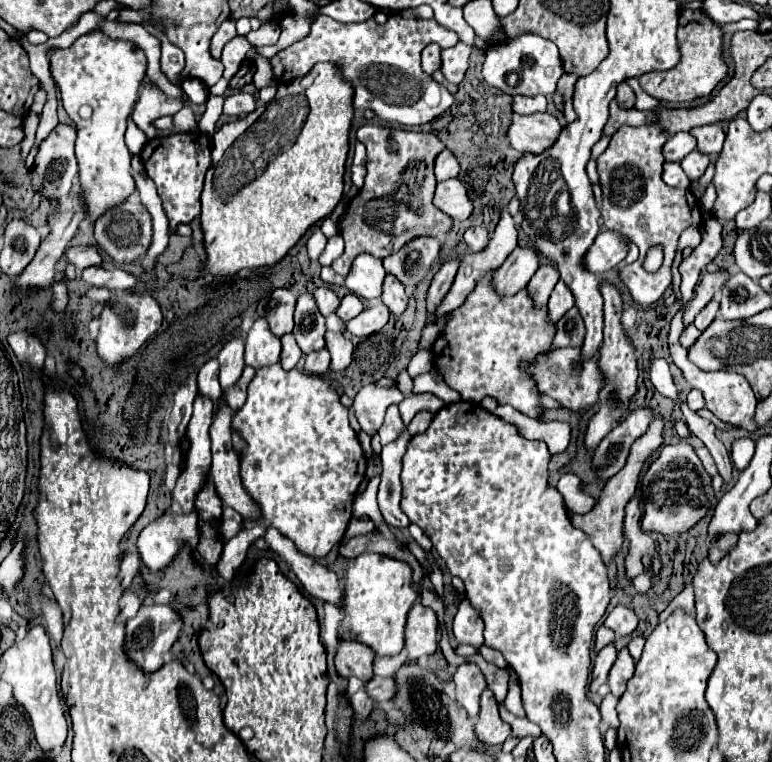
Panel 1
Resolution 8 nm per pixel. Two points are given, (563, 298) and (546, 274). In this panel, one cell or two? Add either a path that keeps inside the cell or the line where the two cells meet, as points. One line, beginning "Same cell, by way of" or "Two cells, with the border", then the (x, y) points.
Two cells, with the border (548, 306), (549, 297), (551, 296), (551, 293), (553, 292), (555, 285), (560, 280)

